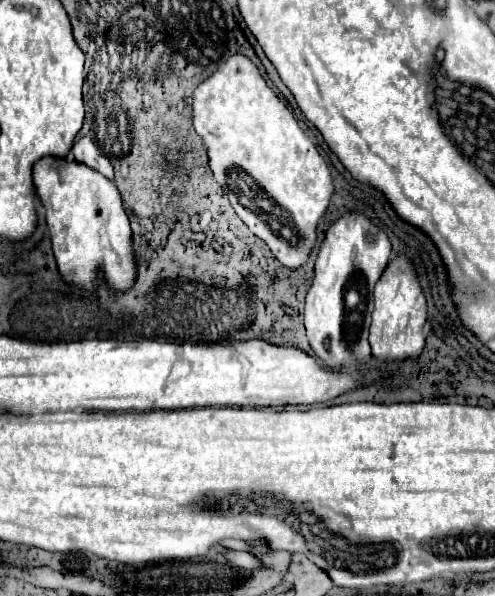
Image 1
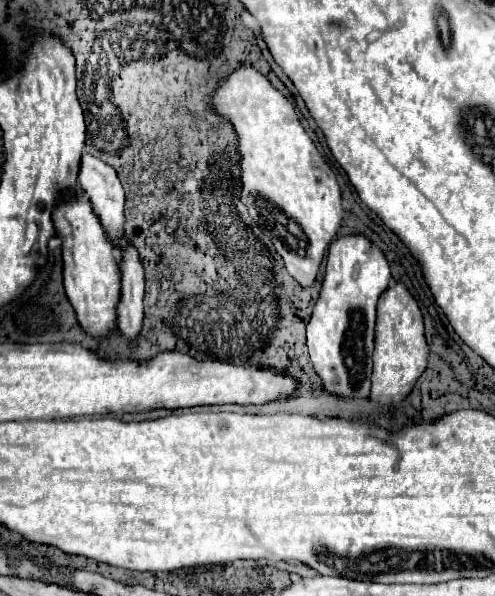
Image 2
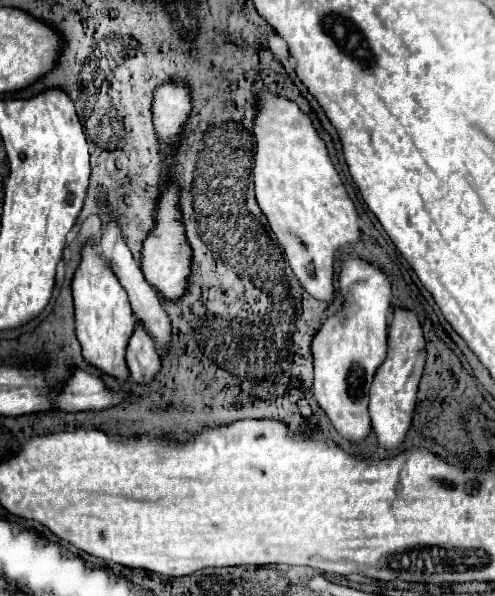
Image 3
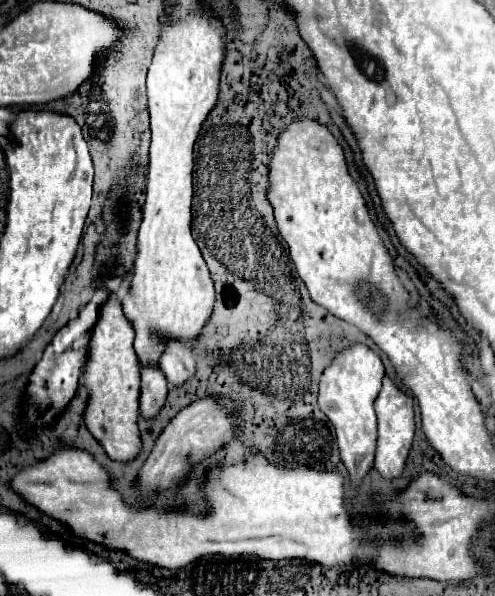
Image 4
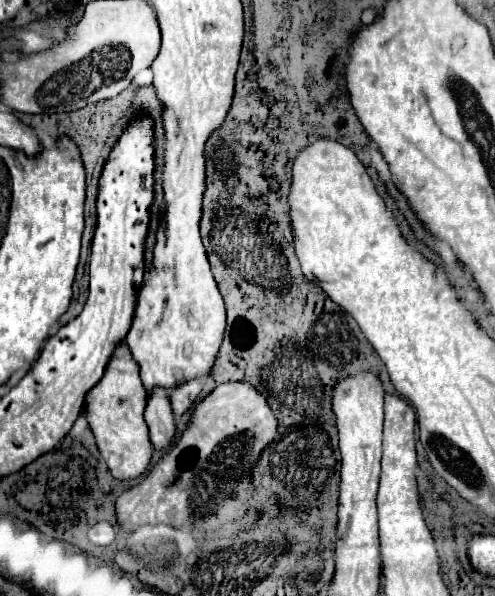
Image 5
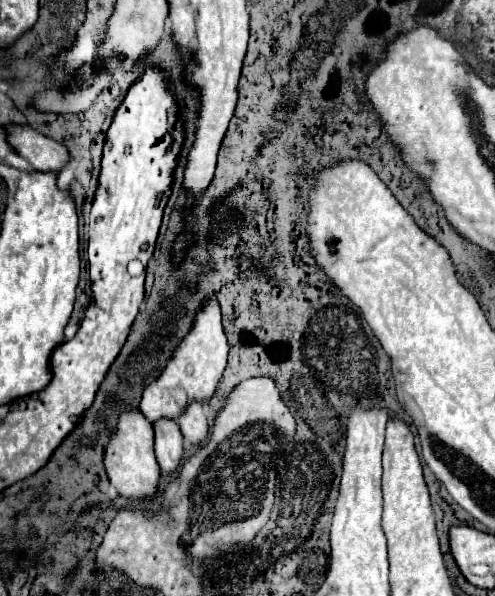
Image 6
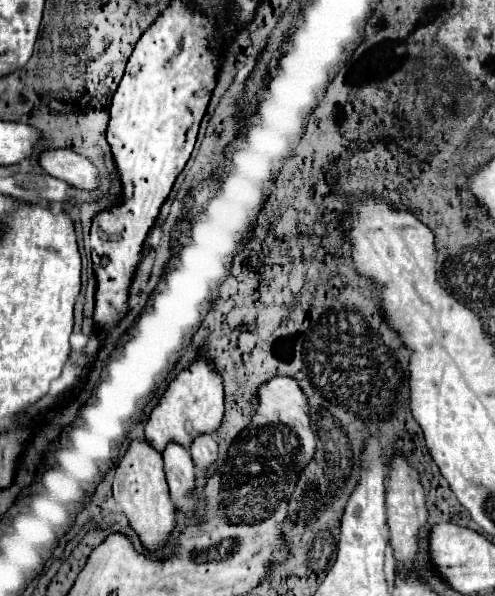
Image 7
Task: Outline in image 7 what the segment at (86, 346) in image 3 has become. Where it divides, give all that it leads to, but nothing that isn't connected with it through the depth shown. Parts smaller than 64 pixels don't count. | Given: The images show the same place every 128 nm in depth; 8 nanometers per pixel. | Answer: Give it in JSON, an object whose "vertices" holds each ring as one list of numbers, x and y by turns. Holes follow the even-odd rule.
{"vertices":[[146,440,132,442,114,474,114,500,138,534,146,552,158,552,176,528,176,508,168,494,162,454,148,448]]}

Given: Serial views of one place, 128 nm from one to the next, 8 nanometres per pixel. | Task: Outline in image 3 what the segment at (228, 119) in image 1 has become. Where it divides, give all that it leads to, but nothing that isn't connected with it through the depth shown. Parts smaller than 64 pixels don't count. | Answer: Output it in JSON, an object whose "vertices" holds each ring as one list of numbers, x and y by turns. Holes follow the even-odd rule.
{"vertices":[[260,94,262,106,254,120,256,132,256,160,254,160,254,184,256,184,256,200,264,210,272,234,282,244,284,254,292,266,292,272,304,286,304,290,322,302,334,300,334,274,336,262,342,248,348,248,362,240,362,230,358,226,358,210,352,198,346,192,346,186,334,168,326,142,316,132,312,120,300,112,300,108,288,100,278,96]]}

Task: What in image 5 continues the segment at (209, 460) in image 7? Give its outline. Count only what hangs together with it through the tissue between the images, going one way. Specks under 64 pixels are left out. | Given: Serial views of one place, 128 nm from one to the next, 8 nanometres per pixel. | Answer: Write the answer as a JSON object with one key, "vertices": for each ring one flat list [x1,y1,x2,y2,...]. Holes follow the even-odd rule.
{"vertices":[[192,380,192,384,184,384,184,388,178,388,176,392,172,392,170,402,172,402,174,414,182,416,188,410,192,410,192,406,196,404,200,392,202,392,202,382,200,380]]}

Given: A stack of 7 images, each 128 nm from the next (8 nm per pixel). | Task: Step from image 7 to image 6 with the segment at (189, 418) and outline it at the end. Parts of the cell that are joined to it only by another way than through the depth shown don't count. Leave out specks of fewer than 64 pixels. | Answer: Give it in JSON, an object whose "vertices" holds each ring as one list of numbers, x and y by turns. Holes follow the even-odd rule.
{"vertices":[[210,298,204,310,198,314,192,332,176,348,172,360,168,362,160,378,144,388,140,412,146,416,150,424,154,424,160,418,178,420,184,414,184,410,194,402,206,404,214,396,218,382,226,370,226,356,228,356,228,344,220,324,220,308,218,302]]}

